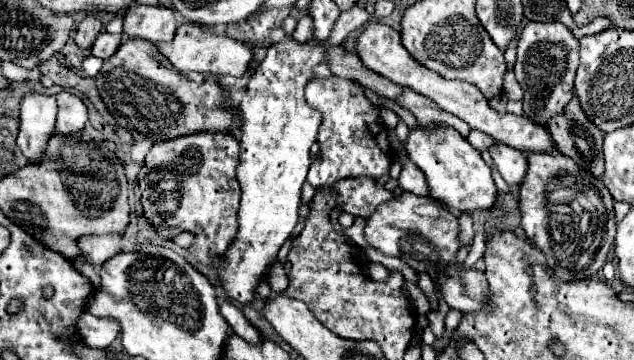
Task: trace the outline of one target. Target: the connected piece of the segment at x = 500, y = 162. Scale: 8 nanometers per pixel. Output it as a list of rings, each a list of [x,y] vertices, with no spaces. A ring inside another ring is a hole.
[[[495,144],[489,150],[499,174],[503,176],[503,180],[511,186],[519,186],[521,180],[525,178],[527,172],[527,160],[525,160],[525,152],[517,152],[515,148],[509,148],[505,144]]]

